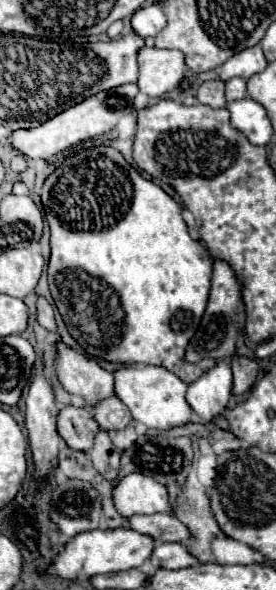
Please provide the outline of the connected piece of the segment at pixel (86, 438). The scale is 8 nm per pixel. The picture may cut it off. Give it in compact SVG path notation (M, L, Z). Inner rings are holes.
M65 407L59 411L57 431L65 443L75 451L89 451L93 439L99 433L99 425L87 407Z

